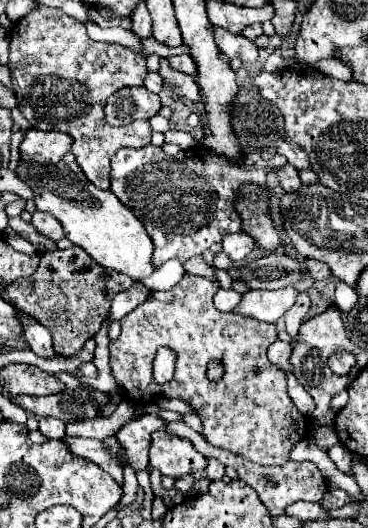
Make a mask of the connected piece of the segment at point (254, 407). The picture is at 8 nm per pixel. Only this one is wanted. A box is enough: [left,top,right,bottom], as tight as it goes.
[109,273,307,465]

